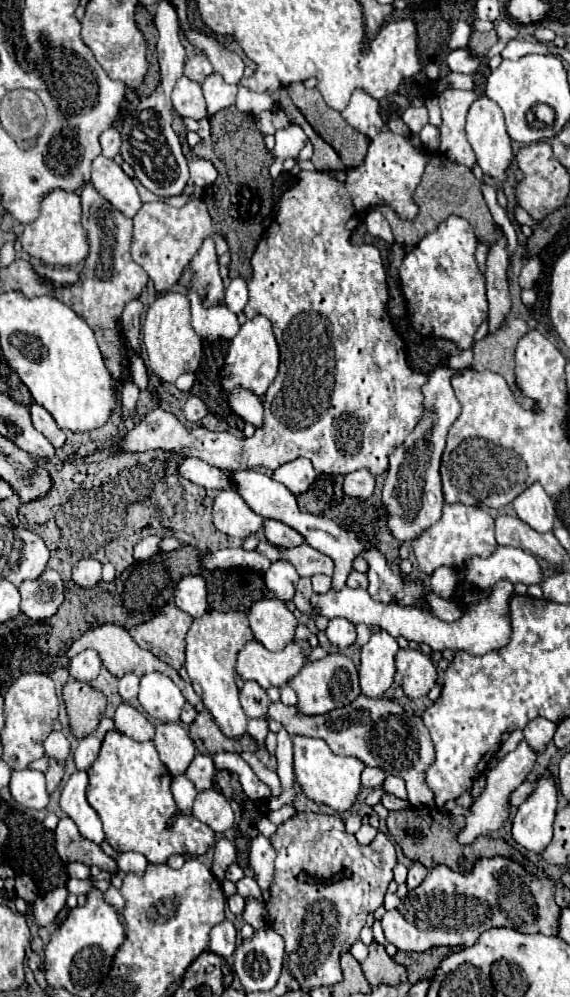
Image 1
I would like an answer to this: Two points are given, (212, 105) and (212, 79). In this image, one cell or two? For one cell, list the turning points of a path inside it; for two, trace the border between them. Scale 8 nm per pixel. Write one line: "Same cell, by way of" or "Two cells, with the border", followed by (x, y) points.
Same cell, by way of (210, 92)

